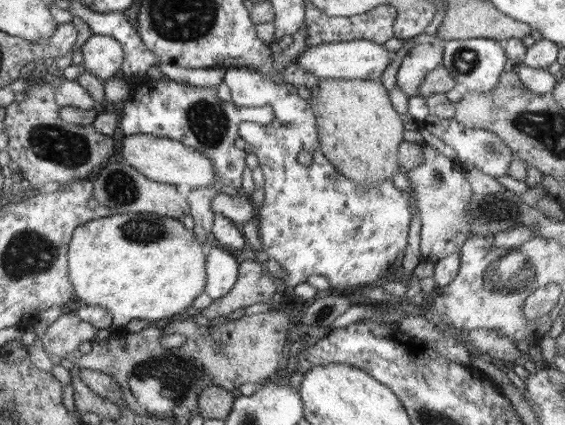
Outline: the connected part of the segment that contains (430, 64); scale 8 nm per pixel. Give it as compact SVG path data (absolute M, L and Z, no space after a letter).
M437 33L435 35L437 39L433 44L415 45L398 68L395 84L409 98L419 94L419 86L426 74L442 66L446 40L437 36Z

